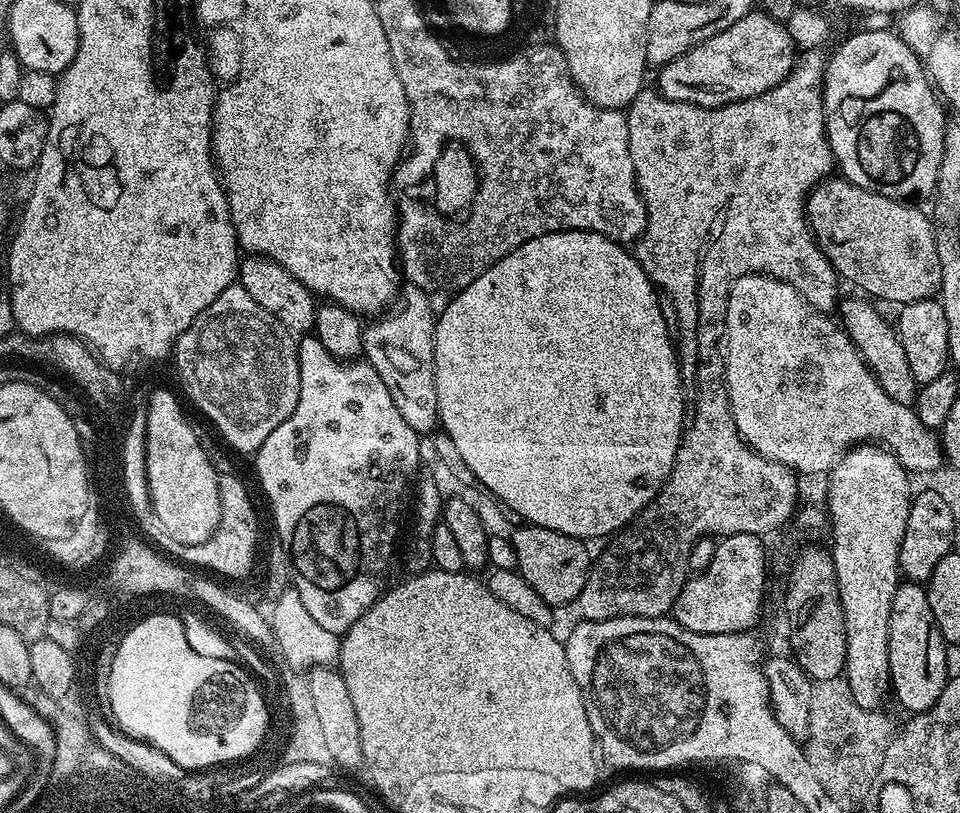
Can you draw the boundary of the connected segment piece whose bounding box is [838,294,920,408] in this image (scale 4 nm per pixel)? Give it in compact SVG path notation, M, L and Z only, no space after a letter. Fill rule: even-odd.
M855 294L847 300L841 299L838 304L839 323L846 335L852 339L860 357L876 377L878 386L890 394L890 398L902 406L911 408L915 405L920 385L911 373L910 364L906 359L906 352L902 348L899 335L891 323L884 321L884 316L875 308L877 305L863 295Z

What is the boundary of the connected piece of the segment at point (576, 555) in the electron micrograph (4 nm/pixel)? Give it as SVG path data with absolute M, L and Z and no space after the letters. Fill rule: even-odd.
M525 523L520 527L524 528L516 528L510 532L516 571L522 574L522 578L526 578L526 582L530 582L530 586L534 586L534 591L552 605L553 609L575 605L592 568L594 556L593 553L588 553L589 545L578 536L562 534L546 526Z

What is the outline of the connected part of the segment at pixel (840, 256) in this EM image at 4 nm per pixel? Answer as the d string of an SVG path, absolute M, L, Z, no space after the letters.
M830 176L808 193L805 216L809 231L841 279L846 278L871 299L903 306L933 299L942 282L933 221L925 209L912 207L916 206Z

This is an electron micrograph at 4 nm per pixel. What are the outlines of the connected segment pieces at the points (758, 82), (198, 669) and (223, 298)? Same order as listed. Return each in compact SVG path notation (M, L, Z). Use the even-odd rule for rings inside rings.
M753 10L734 22L730 28L712 36L676 60L659 67L657 91L671 101L690 102L703 108L716 108L730 102L745 100L780 85L796 63L796 45L785 23L773 19L763 10Z
M161 618L156 622L143 624L139 622L122 638L119 647L120 656L116 656L116 672L112 672L112 704L116 704L116 721L118 728L126 736L144 738L149 745L163 752L170 759L181 764L212 764L212 760L228 760L232 755L248 752L251 745L260 740L260 732L264 732L264 708L260 708L260 696L256 696L247 671L236 660L222 662L205 655L196 655L193 647L186 640L183 624L178 618Z
M240 283L232 284L222 290L222 294L218 294L218 298L214 298L207 310L176 340L174 357L184 383L183 395L188 395L200 407L201 414L208 416L209 422L234 451L254 454L262 442L294 414L294 406L298 406L300 367L296 345L293 333L262 310Z

